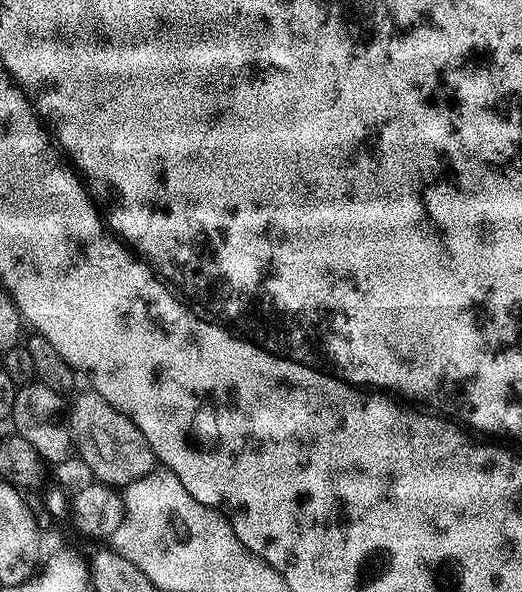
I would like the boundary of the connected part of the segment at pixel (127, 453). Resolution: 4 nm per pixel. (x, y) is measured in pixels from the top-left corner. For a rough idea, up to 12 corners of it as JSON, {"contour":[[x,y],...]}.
{"contour":[[99,393],[68,409],[73,448],[95,482],[125,487],[156,458]]}

